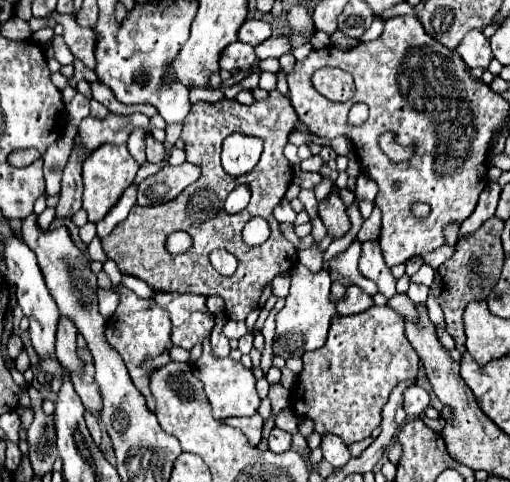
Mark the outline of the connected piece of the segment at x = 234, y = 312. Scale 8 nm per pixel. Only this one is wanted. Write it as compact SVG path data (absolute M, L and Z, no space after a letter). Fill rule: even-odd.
M270 91L266 101L254 101L252 105L240 105L236 99L224 99L220 103L196 103L184 121L182 141L186 161L192 161L202 169L200 179L188 185L170 203L154 207L134 205L130 209L130 215L122 223L118 223L108 237L102 239L102 249L108 259L116 261L118 269L124 275L146 281L154 291L178 291L204 297L218 295L224 299L228 319L244 321L246 315L258 305L264 285L272 281L278 273L290 271L298 259L294 245L282 235L278 221L272 215L272 209L282 201L292 181L292 169L288 165L288 159L284 157L284 145L288 143L288 135L296 131L296 123L298 115L292 103L278 91ZM236 131L264 139L264 151L258 165L254 167L254 171L242 177L232 177L224 173L220 165L222 139ZM238 185L248 185L252 191L252 199L242 213L228 215L224 211L224 201L228 193ZM214 193L216 199L212 199ZM256 215L270 219L272 233L265 243L251 247L242 241L242 227L250 221L250 217ZM174 231L186 231L192 237L192 247L182 255L170 255L164 247L166 235ZM214 249L226 249L238 259L234 275L222 277L210 265L208 255Z

